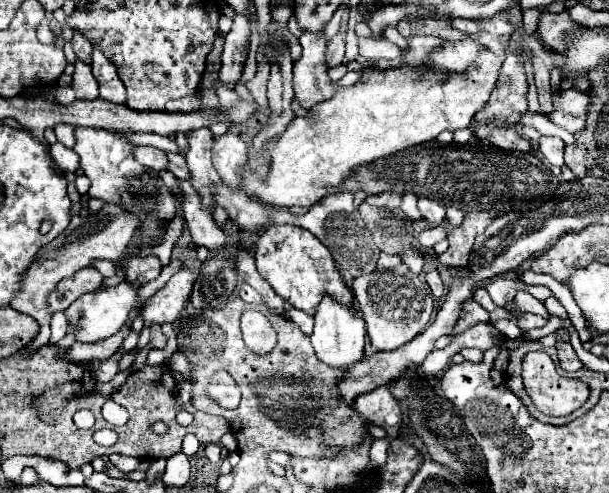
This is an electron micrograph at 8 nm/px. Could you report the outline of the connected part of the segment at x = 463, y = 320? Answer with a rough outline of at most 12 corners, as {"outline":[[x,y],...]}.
{"outline":[[466,301],[451,337],[477,323],[489,313],[477,301]]}

